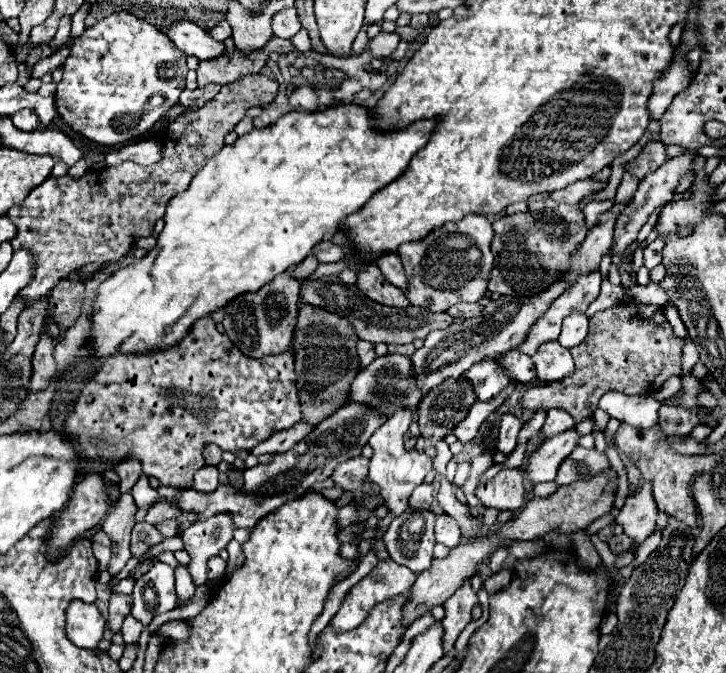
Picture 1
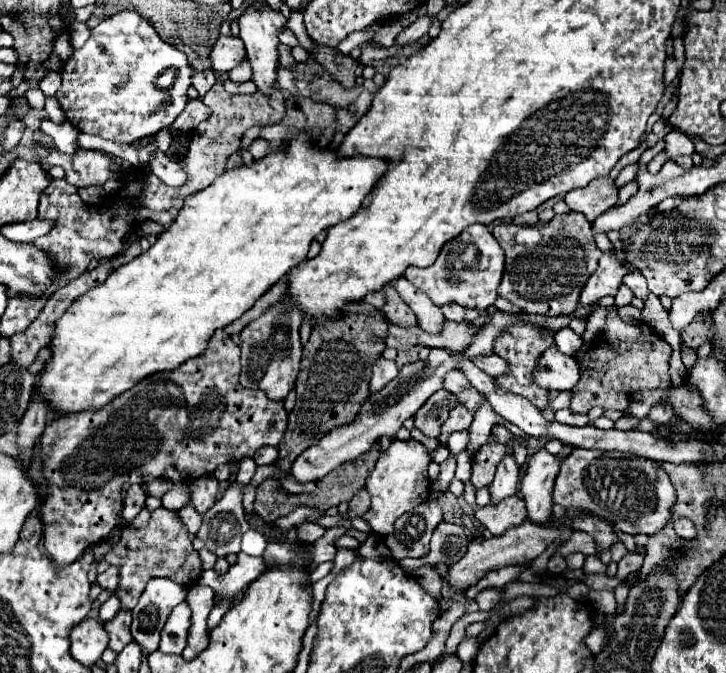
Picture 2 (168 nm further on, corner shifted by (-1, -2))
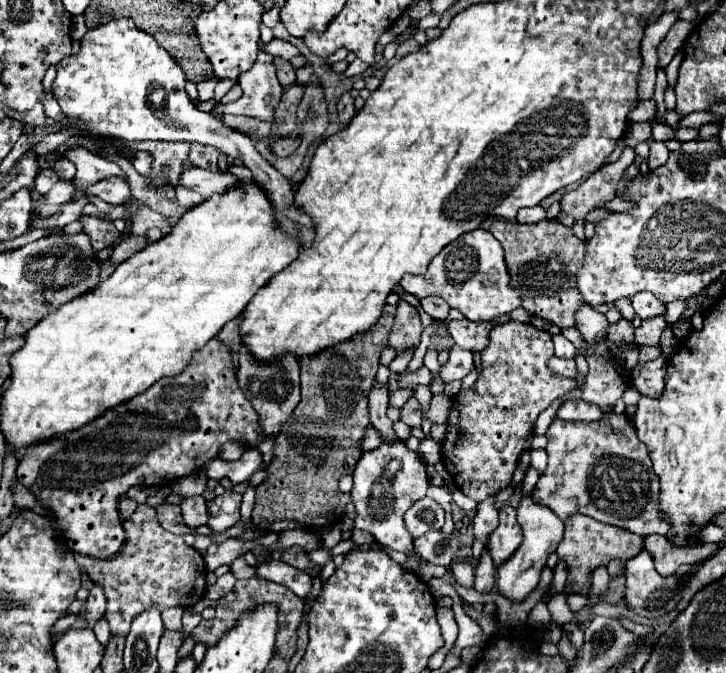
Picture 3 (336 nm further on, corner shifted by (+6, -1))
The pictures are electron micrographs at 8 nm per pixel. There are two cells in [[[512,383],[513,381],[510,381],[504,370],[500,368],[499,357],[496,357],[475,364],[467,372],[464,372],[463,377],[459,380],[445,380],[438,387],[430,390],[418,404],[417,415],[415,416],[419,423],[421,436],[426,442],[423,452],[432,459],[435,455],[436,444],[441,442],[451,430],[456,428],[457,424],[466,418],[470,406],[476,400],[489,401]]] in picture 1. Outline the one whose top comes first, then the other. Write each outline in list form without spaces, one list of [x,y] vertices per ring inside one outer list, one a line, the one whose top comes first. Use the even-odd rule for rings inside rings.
[[[499,357],[475,364],[467,372],[464,372],[463,379],[472,383],[473,392],[476,393],[477,400],[481,401],[495,398],[502,389],[513,383],[500,368]]]
[[[461,377],[459,380],[445,380],[438,387],[430,390],[425,397],[422,398],[420,404],[418,404],[417,415],[415,418],[419,423],[420,433],[425,440],[425,454],[432,459],[435,455],[436,444],[441,442],[451,430],[456,428],[457,424],[460,424],[466,415],[470,406],[476,402],[477,396],[473,392],[472,383],[468,383],[468,380]]]

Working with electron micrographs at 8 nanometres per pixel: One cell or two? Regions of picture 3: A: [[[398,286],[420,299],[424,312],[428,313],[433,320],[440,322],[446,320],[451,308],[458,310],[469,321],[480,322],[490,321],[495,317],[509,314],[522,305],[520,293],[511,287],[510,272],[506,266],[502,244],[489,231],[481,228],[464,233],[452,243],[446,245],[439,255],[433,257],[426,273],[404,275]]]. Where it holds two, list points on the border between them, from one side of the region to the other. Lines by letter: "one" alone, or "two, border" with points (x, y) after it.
A: two, border (420, 300), (424, 296), (439, 296), (451, 307)

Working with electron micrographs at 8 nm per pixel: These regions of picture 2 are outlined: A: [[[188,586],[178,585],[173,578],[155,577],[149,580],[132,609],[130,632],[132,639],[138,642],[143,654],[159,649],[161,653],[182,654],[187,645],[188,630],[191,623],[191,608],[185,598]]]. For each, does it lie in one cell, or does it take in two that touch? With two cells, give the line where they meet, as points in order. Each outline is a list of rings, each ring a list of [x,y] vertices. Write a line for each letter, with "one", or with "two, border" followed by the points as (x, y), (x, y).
A: two, border (184, 601), (181, 601), (166, 618), (159, 633), (158, 648)

